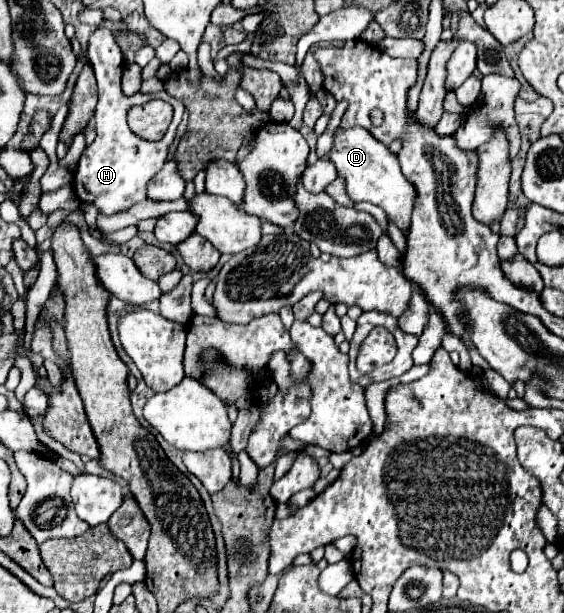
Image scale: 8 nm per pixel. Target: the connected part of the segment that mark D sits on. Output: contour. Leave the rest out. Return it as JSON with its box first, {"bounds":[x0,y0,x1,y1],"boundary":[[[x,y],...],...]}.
{"bounds":[328,129,416,231],"boundary":[[[336,129],[334,133],[334,145],[328,153],[328,159],[336,165],[338,175],[346,183],[346,195],[358,203],[358,201],[370,201],[386,211],[386,215],[404,231],[410,229],[410,215],[416,199],[414,185],[402,175],[398,157],[380,141],[376,141],[366,129],[358,133],[360,129]]]}

